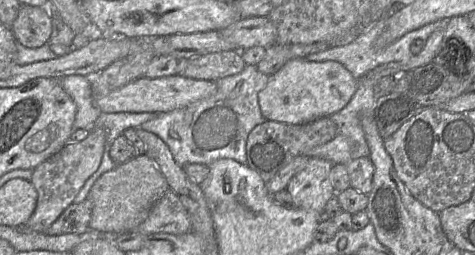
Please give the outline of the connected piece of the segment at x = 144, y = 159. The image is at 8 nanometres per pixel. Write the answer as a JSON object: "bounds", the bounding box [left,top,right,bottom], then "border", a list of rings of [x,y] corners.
{"bounds":[86,154,168,235],"border":[[[145,154],[133,156],[102,174],[94,183],[86,198],[92,204],[88,227],[105,235],[135,230],[168,189],[165,177],[150,157]]]}

